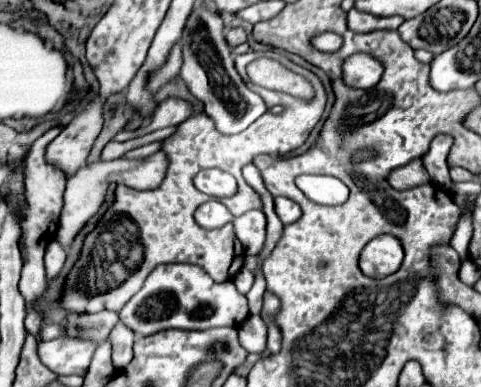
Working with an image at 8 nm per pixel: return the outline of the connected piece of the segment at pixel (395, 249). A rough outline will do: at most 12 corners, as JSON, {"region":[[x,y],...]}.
{"region":[[377,236],[361,252],[369,278],[399,270],[403,248],[395,236]]}

